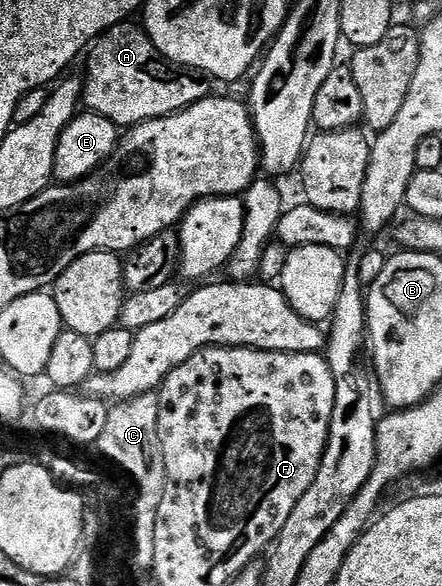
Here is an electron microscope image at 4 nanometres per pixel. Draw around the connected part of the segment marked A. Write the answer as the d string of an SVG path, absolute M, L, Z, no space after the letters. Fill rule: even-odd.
M123 23L113 25L110 30L103 33L94 42L89 50L86 61L86 73L82 83L82 105L96 115L104 115L114 125L119 127L133 127L141 121L151 121L157 117L170 117L182 109L192 107L200 103L206 97L211 96L212 78L204 71L183 67L169 61L159 49L152 43L145 28L141 24Z

